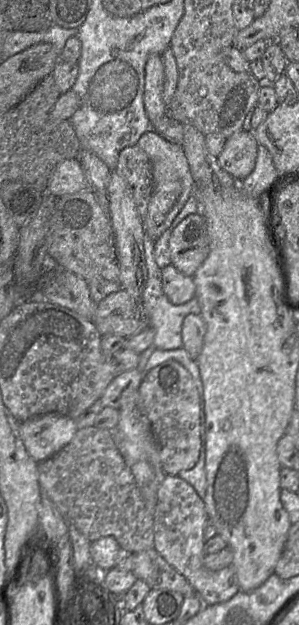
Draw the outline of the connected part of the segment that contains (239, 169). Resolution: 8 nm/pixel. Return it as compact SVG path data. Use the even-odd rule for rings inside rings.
M241 129L227 138L223 151L217 157L218 165L236 181L242 181L255 167L258 146L253 132Z

